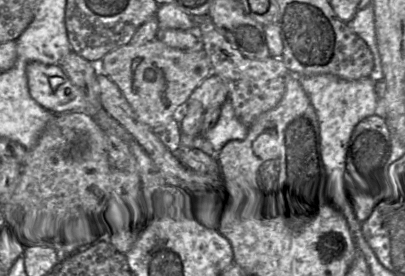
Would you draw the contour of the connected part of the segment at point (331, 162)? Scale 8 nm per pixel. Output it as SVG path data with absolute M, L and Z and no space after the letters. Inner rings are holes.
M329 74L298 78L318 117L320 154L326 185L356 245L360 220L353 218L348 207L348 189L352 181L348 180L346 174L346 159L349 142L356 125L367 117L377 115L376 81L371 78L347 81Z

